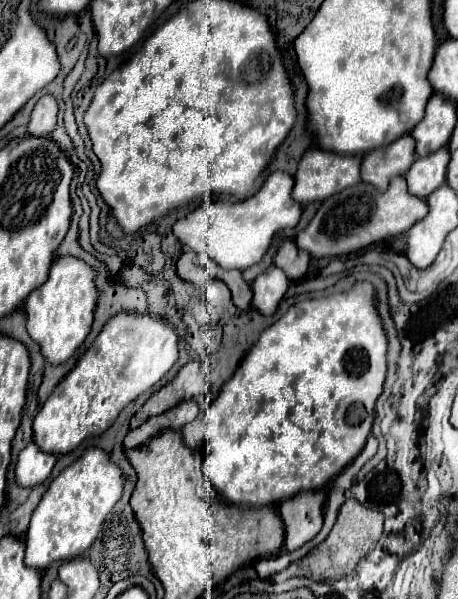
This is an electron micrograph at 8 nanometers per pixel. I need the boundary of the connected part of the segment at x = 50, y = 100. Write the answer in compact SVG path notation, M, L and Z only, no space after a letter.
M42 96L30 116L28 132L32 136L48 136L52 128L56 126L56 114L58 114L58 102L54 96Z

